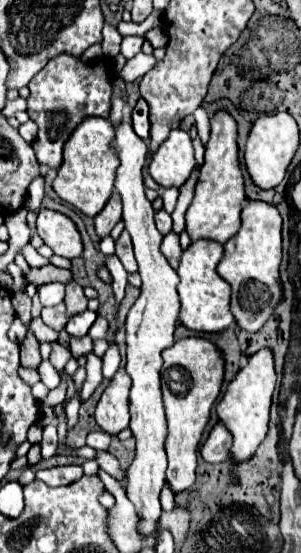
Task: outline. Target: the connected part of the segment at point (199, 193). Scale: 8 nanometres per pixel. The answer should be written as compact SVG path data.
M217 112L211 118L211 138L205 148L205 162L201 166L199 180L195 184L195 196L187 210L187 234L195 240L215 240L225 244L231 236L237 234L241 224L239 214L245 202L245 188L243 188L243 172L239 166L237 154L237 124L227 112Z

